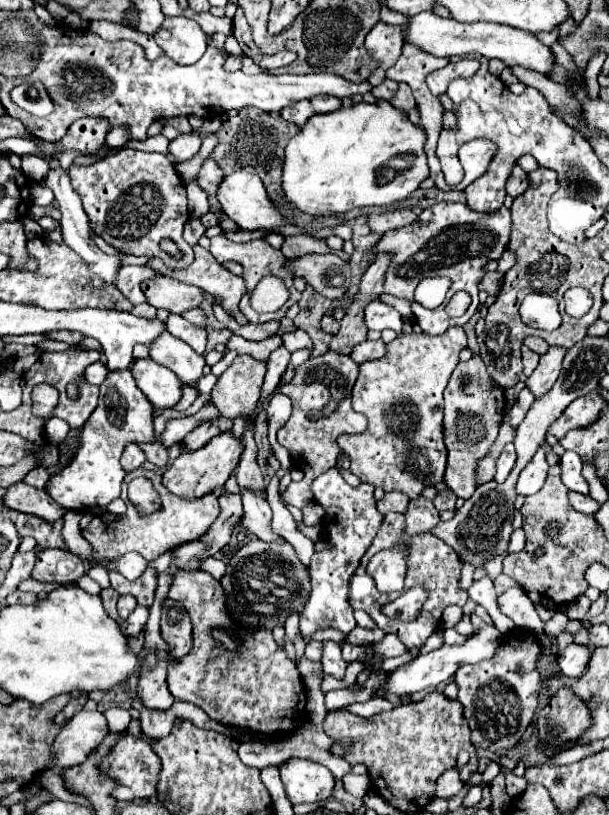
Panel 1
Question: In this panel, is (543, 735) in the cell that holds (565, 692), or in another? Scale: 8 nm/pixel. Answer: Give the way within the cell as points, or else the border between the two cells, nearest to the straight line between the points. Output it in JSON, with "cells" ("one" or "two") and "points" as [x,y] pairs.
{"cells":"one","points":[[560,718]]}

